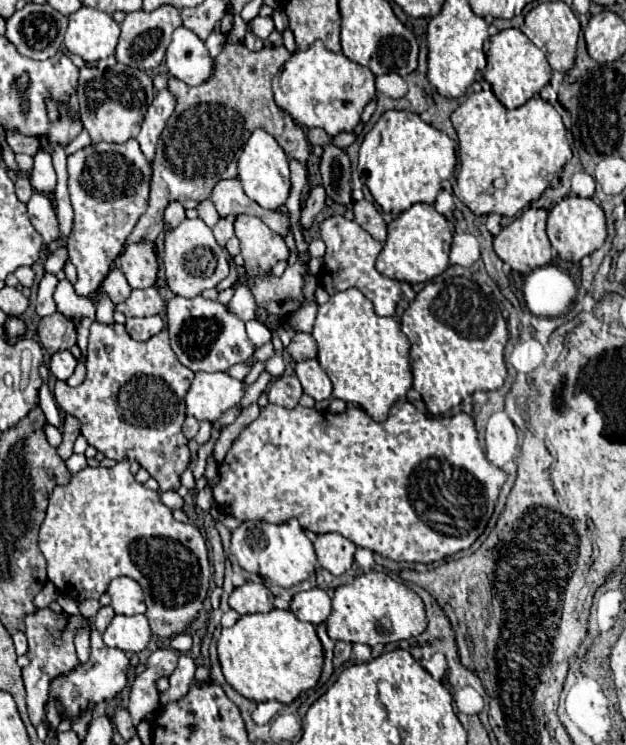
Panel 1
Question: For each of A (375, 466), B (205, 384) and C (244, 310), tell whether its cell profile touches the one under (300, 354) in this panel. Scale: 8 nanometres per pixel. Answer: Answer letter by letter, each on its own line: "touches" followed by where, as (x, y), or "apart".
A: apart
B: apart
C: apart

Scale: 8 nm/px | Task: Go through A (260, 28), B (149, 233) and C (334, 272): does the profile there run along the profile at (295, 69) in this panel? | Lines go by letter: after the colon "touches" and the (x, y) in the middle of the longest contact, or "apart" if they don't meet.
A: apart
B: touches (277, 105)
C: apart

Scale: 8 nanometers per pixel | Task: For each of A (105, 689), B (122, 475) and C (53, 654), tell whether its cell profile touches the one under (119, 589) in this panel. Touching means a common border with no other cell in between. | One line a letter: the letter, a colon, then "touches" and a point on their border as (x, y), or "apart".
A: touches (112, 609)
B: touches (134, 581)
C: apart

